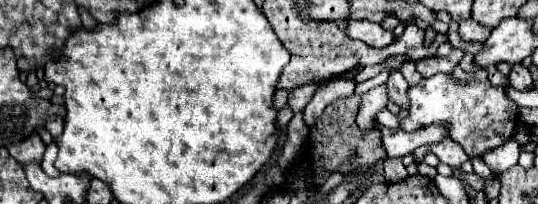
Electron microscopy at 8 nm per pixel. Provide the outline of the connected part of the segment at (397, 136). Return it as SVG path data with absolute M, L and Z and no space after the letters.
M377 125L377 129L383 133L381 141L383 141L383 149L387 153L387 159L405 157L421 145L433 145L433 141L441 141L441 137L449 137L449 131L445 129L445 125L429 125L429 127L417 129L413 133L407 133L403 129L389 131L383 125Z

